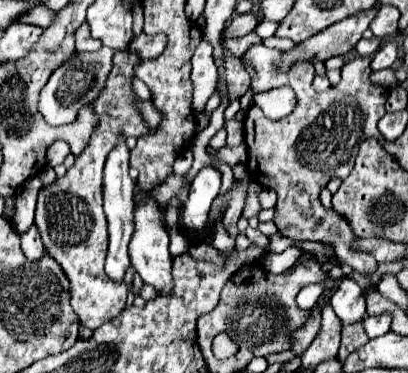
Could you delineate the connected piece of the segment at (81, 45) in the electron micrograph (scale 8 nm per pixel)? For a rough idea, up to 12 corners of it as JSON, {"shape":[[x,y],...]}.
{"shape":[[84,23],[76,31],[78,51],[98,51],[102,43],[90,35],[90,27]]}

